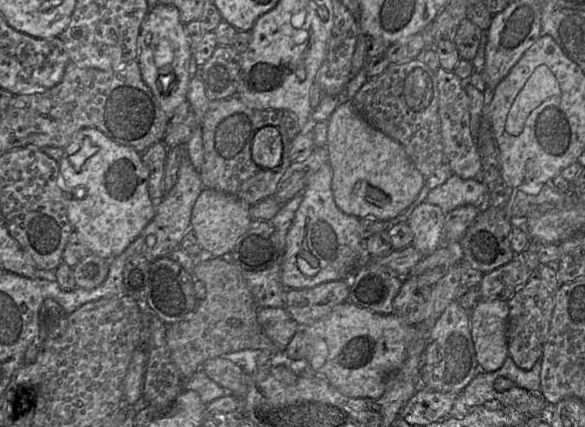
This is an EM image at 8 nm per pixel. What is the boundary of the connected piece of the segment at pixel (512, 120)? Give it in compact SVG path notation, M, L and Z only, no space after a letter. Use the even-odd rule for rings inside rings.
M539 65L515 98L507 116L506 131L520 135L529 114L546 99L559 94L559 83L550 68Z

